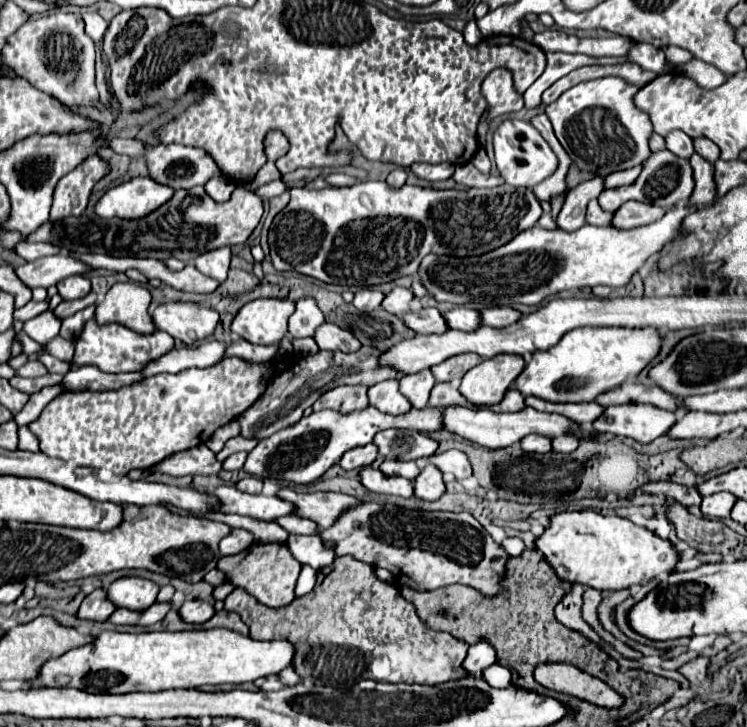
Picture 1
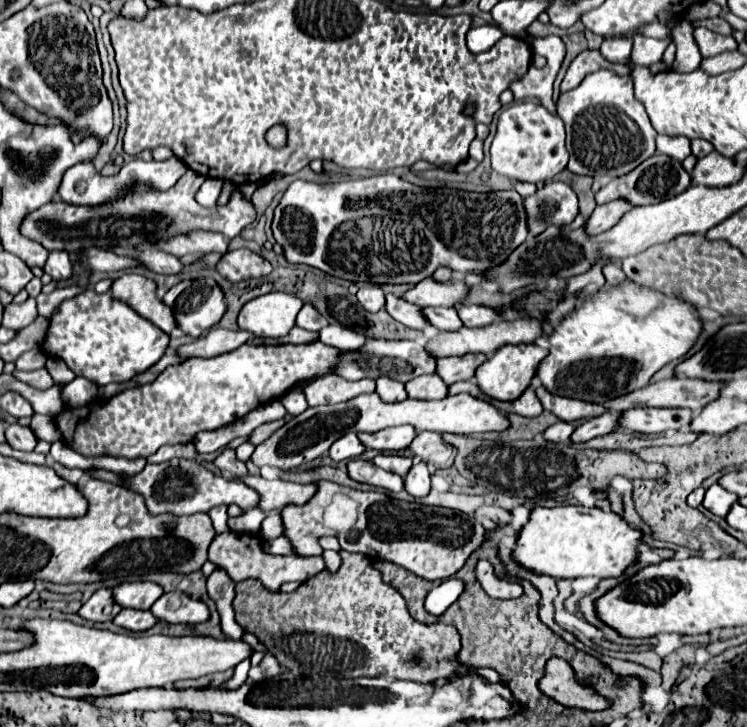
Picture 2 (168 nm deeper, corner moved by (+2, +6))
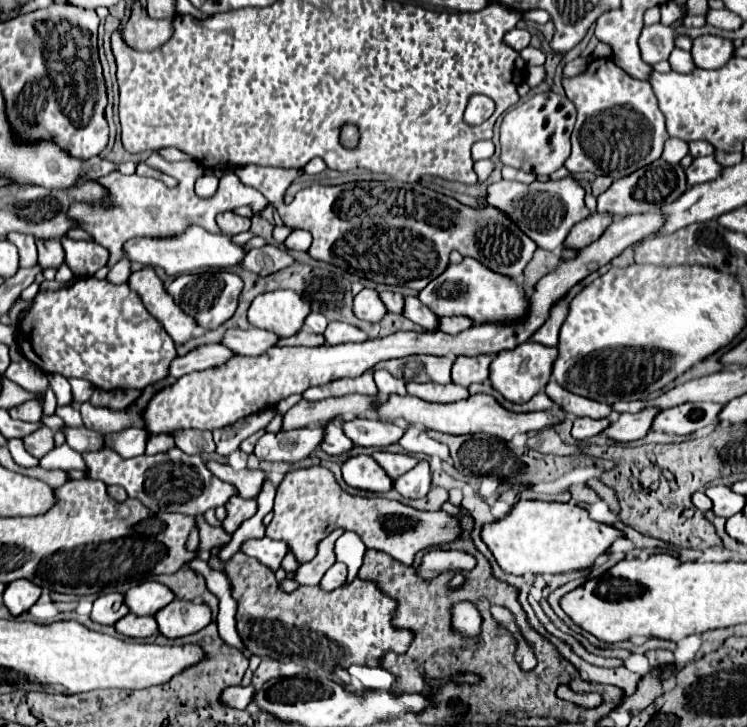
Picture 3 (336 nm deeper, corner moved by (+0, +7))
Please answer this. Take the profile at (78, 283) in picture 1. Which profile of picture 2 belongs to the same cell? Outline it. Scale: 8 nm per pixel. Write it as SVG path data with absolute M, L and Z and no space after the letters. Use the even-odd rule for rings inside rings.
M51 252L49 258L47 258L47 264L43 266L43 270L47 274L51 274L51 278L55 282L73 278L73 264L71 264L67 252Z

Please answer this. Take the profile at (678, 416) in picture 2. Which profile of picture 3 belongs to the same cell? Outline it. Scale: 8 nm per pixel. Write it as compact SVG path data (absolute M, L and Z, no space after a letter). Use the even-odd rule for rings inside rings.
M683 403L661 411L653 421L653 431L669 435L691 435L701 427L717 421L723 405L721 403Z

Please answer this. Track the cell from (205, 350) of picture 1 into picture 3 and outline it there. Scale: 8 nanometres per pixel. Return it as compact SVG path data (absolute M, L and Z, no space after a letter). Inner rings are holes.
M229 329L225 333L223 345L233 349L237 355L263 355L267 349L275 347L279 341L279 335L265 331L265 329Z

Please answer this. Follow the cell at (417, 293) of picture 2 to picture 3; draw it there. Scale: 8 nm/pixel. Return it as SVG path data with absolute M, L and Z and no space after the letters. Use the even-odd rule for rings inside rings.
M463 257L461 263L451 263L443 275L433 279L421 293L419 299L439 317L469 317L473 325L479 323L503 323L511 325L523 321L529 313L529 293L523 285L511 277L501 275L485 267L473 257Z

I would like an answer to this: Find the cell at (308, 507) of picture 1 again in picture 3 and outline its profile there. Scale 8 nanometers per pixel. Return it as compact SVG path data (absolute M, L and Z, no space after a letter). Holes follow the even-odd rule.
M207 461L205 463L207 469L217 475L219 479L231 483L241 497L245 499L251 499L251 497L257 497L259 491L261 491L261 485L267 477L265 471L259 471L259 469L241 469L241 471L235 471L233 467L225 465L225 463L217 463L217 461Z

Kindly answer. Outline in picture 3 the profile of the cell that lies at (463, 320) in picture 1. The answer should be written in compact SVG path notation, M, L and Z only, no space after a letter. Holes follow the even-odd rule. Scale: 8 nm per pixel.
M407 295L405 297L405 307L403 307L403 315L413 321L415 325L421 325L423 329L431 331L437 327L437 315L433 315L417 297Z

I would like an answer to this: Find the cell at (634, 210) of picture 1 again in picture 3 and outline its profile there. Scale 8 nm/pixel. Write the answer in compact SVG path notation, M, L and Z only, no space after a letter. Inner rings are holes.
M593 213L589 219L577 223L569 231L563 247L573 249L573 251L581 251L583 247L597 241L603 235L603 231L609 227L611 221L613 221L613 215L597 215L597 213Z

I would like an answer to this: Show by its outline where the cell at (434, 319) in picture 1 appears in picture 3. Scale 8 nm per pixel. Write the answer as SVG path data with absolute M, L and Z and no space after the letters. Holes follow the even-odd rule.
M381 291L379 297L381 297L381 301L385 303L387 311L391 311L391 313L401 313L401 295L399 295L399 293Z

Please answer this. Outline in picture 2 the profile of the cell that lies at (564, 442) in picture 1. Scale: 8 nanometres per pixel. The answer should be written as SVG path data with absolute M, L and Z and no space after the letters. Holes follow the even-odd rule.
M605 412L599 418L591 418L591 420L583 422L583 424L579 424L571 434L571 442L575 442L575 444L587 442L587 440L591 440L595 436L601 436L601 434L607 434L607 432L615 430L617 428L617 424L615 424L617 416L619 416L617 412Z

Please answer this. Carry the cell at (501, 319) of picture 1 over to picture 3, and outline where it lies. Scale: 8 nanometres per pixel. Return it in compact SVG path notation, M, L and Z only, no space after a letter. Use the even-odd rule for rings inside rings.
M439 317L439 325L437 325L437 331L443 331L447 335L457 335L459 331L463 329L469 329L473 323L465 317Z

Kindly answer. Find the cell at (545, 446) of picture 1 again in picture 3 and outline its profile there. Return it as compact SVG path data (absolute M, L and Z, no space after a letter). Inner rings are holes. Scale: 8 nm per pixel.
M613 411L609 417L605 417L605 419L591 419L591 417L577 417L575 419L575 423L573 423L573 431L571 431L571 435L575 437L575 439L591 439L591 437L595 437L595 435L601 435L615 419L617 419L619 415Z

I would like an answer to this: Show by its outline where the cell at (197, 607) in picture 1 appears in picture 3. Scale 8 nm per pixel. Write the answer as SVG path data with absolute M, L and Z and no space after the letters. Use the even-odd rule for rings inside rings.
M175 599L155 615L159 631L167 639L177 639L201 631L211 623L211 619L213 617L209 607L201 603L181 603L181 599Z

